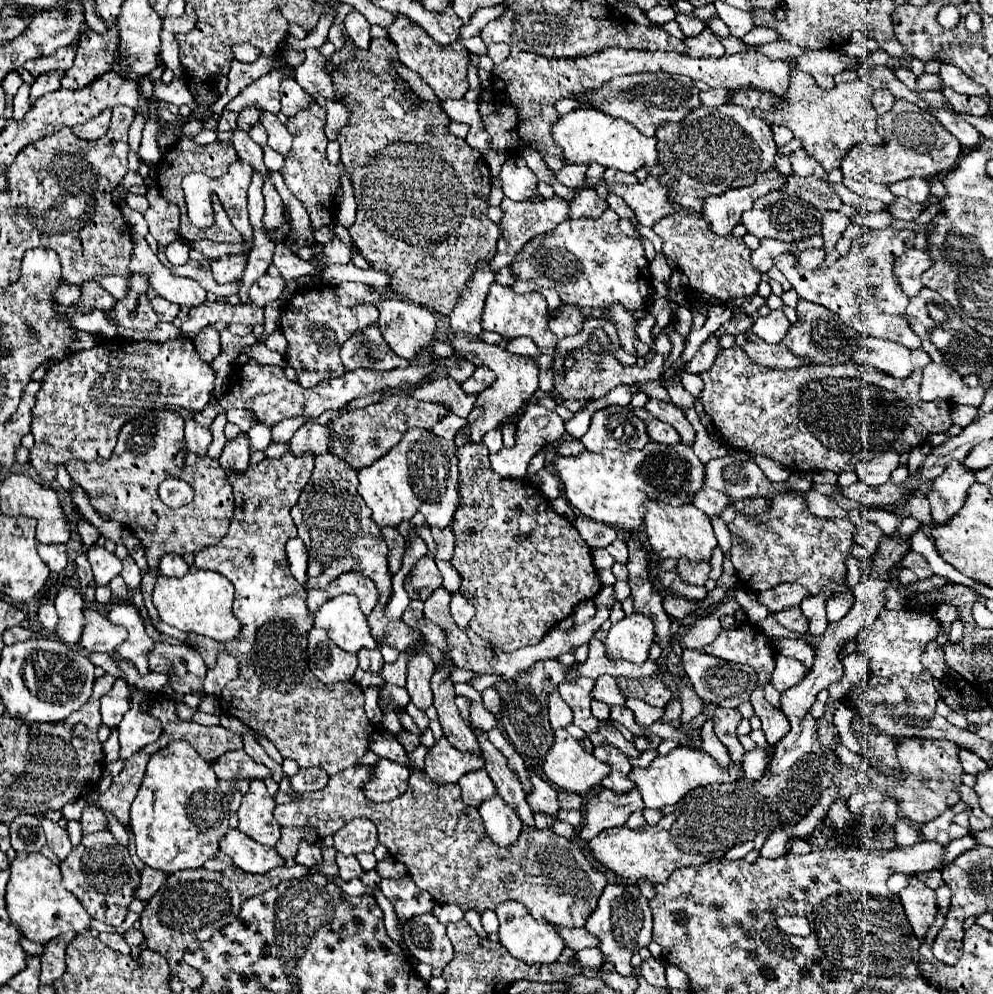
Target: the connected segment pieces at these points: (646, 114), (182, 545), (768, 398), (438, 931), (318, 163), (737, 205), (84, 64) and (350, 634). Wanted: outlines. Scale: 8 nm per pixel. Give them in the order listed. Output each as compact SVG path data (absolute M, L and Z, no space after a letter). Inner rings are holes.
M641 73L641 75L615 77L615 79L607 81L607 83L603 83L603 87L599 87L599 89L589 89L585 93L573 93L571 97L575 101L583 103L583 105L589 103L593 109L597 109L597 111L601 111L605 115L611 115L611 117L617 117L617 119L623 119L623 121L631 123L645 137L653 137L655 131L657 131L657 125L661 125L665 121L681 121L681 119L685 119L685 115L693 107L699 107L701 105L701 101L699 101L699 89L695 87L693 79L681 77L681 75L669 75L669 73Z
M147 411L125 423L111 459L65 465L97 513L107 513L141 539L147 549L147 563L155 571L165 553L197 553L201 547L221 541L229 531L235 511L231 483L221 471L219 461L185 451L185 467L177 469L173 459L179 451L183 451L183 417L171 411ZM169 477L183 479L193 487L195 497L189 505L171 509L161 503L157 487Z
M741 347L721 351L715 365L699 374L705 381L701 403L711 415L721 439L739 451L769 457L793 473L809 473L829 469L833 473L855 471L861 459L873 459L885 451L907 453L927 441L927 435L947 431L951 421L951 403L945 399L925 403L919 399L921 371L905 379L895 379L877 371L877 367L841 363L841 365L817 365L799 369L771 369L753 363Z
M431 913L411 919L403 927L403 939L411 955L431 967L443 969L453 959L453 947L445 933L445 925L441 925Z
M317 103L307 105L287 121L287 129L293 135L293 147L285 155L285 165L281 169L287 189L297 197L309 213L311 229L317 231L327 227L335 217L335 191L339 187L339 167L327 159L325 147L329 143L325 135L325 109Z
M755 181L749 187L741 187L735 191L727 191L723 195L707 197L705 211L701 211L701 215L711 221L711 229L717 235L731 235L733 227L741 223L741 213L751 209L759 197L771 191L773 187L769 187L769 181Z
M111 25L105 35L97 35L89 31L89 35L81 39L77 47L75 63L61 79L61 87L65 89L87 87L89 83L93 83L93 79L113 69L115 51L117 51L117 27L115 25Z
M341 595L325 603L315 615L315 627L325 629L329 639L347 653L377 647L369 633L367 617L359 609L359 601L353 595Z

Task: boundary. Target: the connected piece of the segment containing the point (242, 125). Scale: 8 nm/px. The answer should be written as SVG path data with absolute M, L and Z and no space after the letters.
M247 107L247 109L243 109L243 111L239 113L237 125L239 125L239 129L243 129L243 131L251 131L251 127L259 121L259 117L261 117L261 111L259 111L257 107Z

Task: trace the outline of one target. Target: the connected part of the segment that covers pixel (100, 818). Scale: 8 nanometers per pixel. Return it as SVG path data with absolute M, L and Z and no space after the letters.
M87 805L81 815L81 833L87 835L87 833L103 831L105 827L109 829L109 821L107 821L105 813L97 805Z

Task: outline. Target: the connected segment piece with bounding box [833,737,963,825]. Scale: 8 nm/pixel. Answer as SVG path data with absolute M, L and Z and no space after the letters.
M897 737L897 759L901 765L899 779L895 773L885 775L865 757L861 757L861 765L857 769L839 763L837 757L837 773L833 777L833 785L837 787L837 797L847 801L861 787L871 785L873 789L881 791L885 799L897 801L897 805L901 805L903 815L919 825L933 821L947 807L953 807L959 801L956 786L962 782L963 768L959 761L959 747L953 741L927 739L927 737Z

